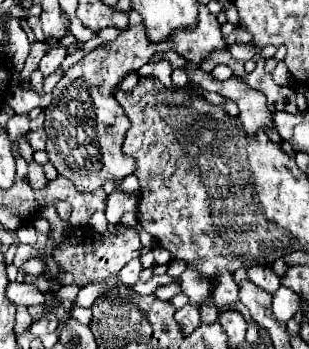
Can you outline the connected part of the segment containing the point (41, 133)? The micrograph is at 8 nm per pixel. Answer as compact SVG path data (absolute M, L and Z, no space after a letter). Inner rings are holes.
M44 129L30 131L30 133L28 133L28 141L30 141L30 145L32 145L34 151L36 151L36 149L44 149L44 145L46 145L46 131L44 131Z

